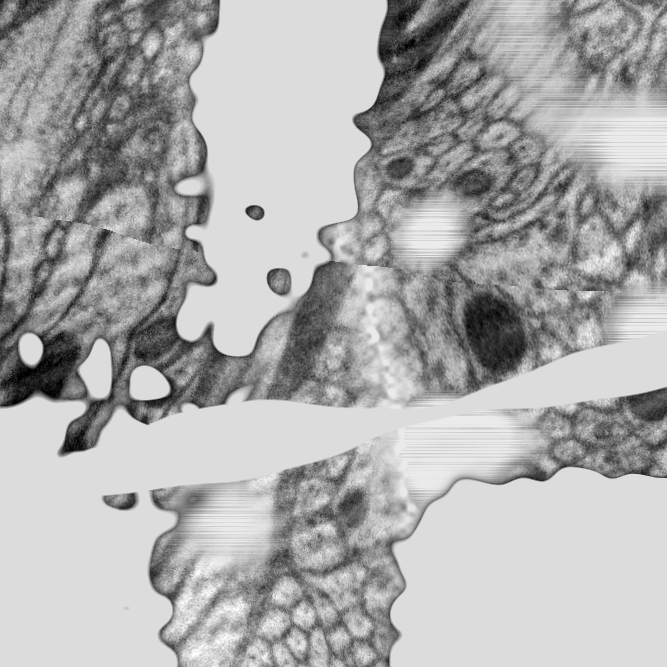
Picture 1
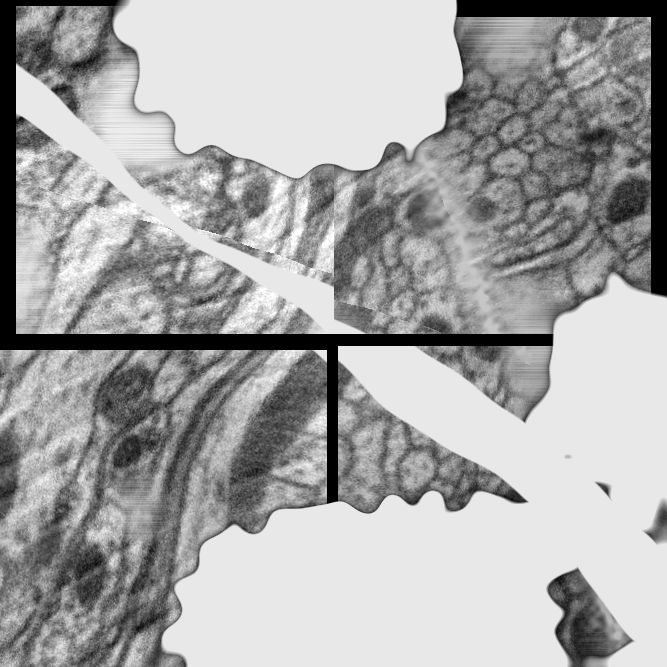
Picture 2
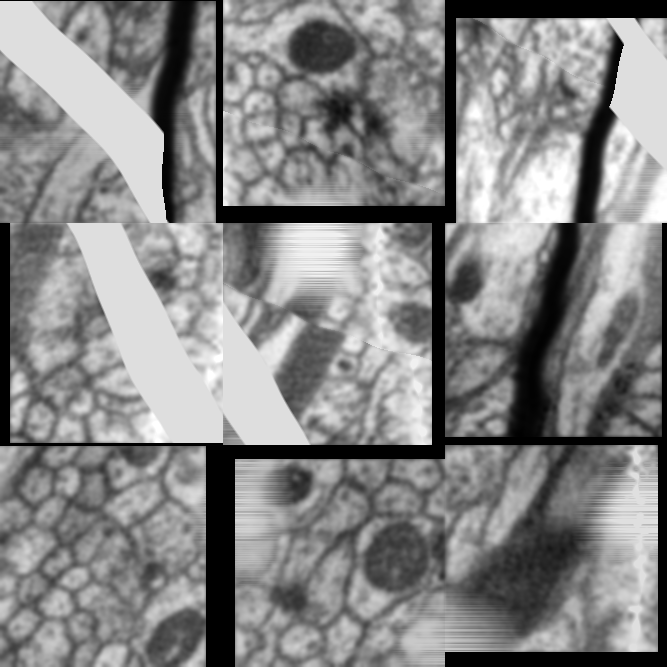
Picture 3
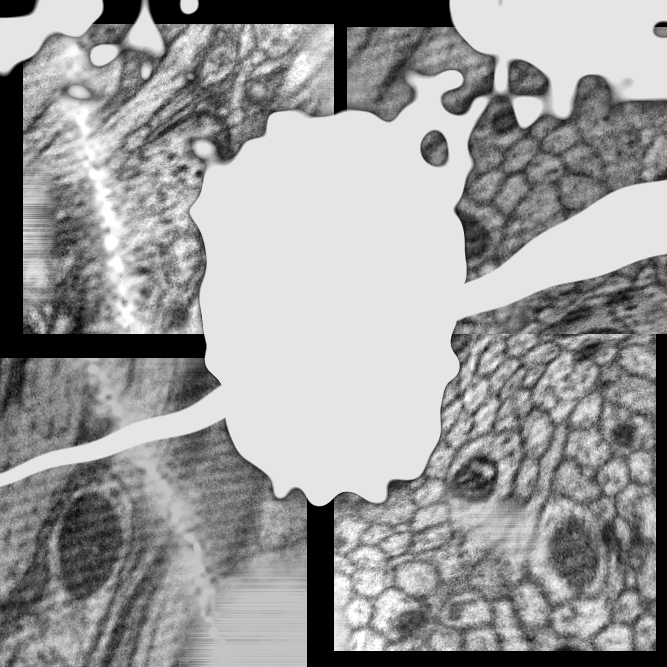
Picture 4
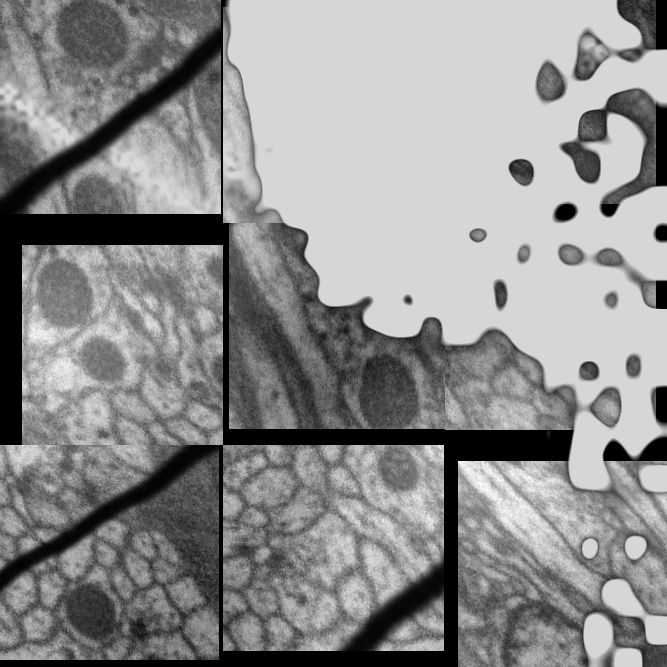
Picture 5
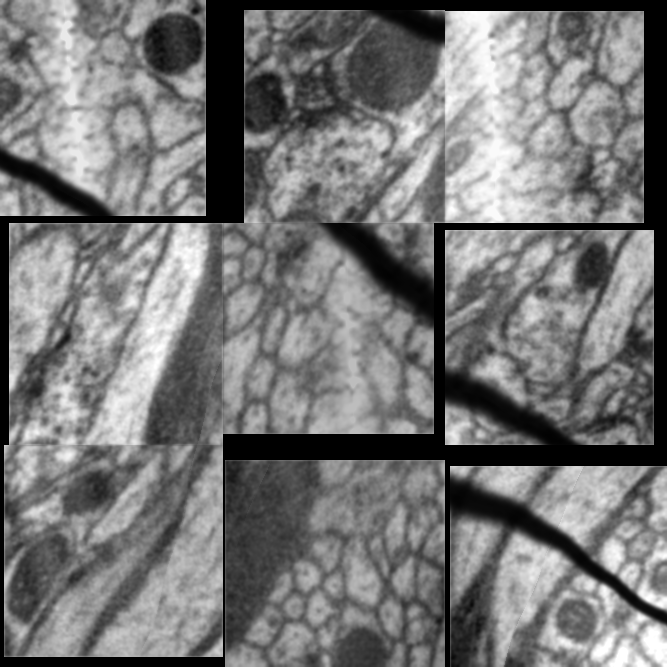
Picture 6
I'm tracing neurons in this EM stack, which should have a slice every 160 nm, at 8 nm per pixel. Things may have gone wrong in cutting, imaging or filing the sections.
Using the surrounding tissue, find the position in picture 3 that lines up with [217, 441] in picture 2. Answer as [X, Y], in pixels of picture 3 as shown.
[653, 220]

